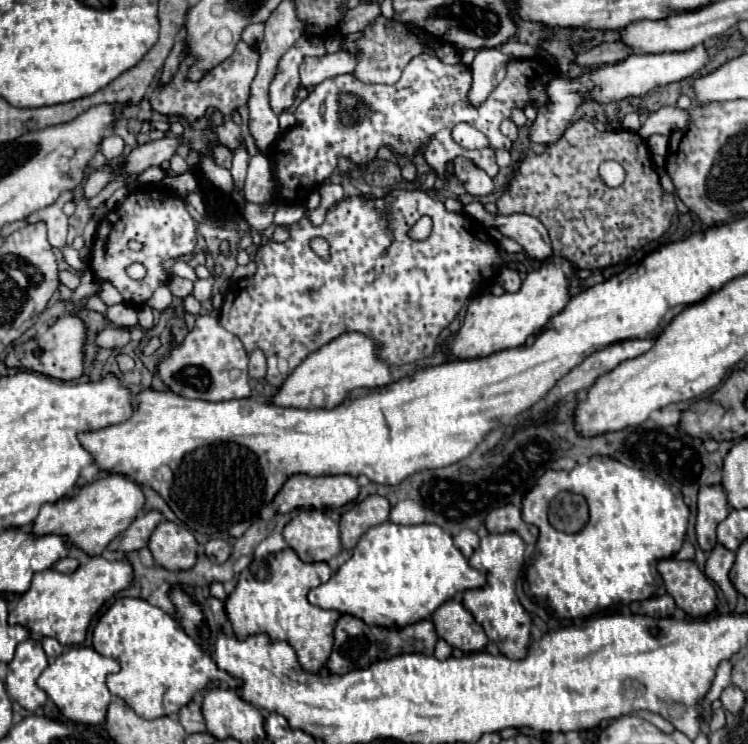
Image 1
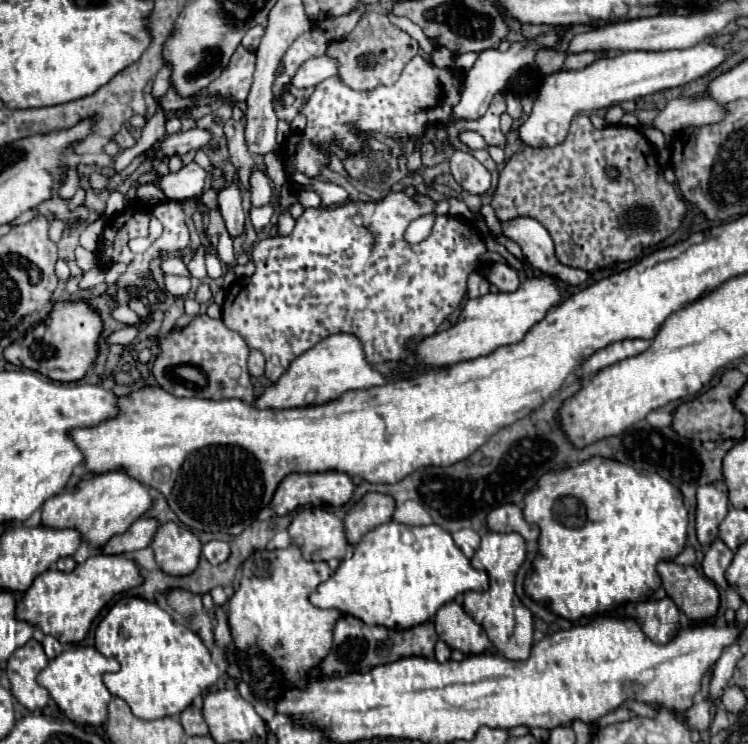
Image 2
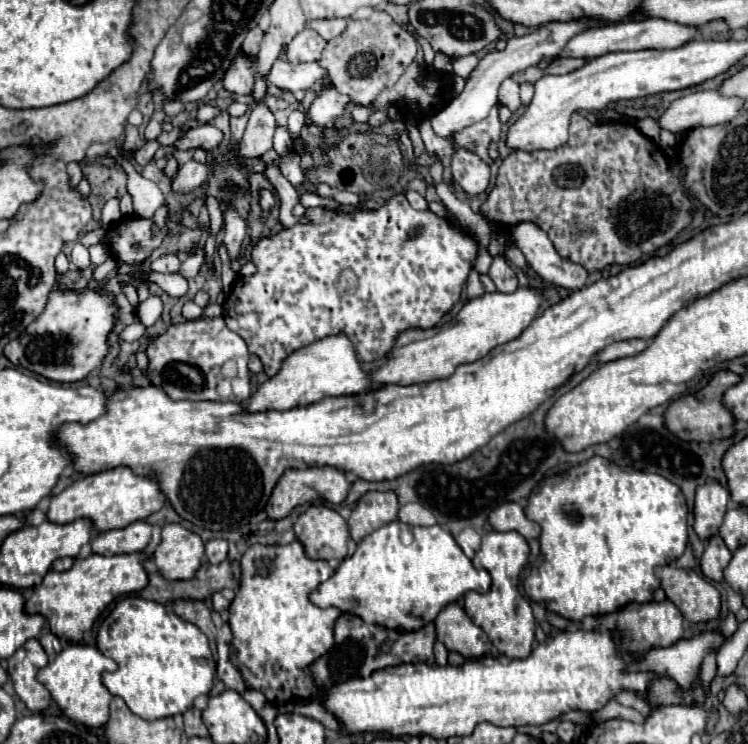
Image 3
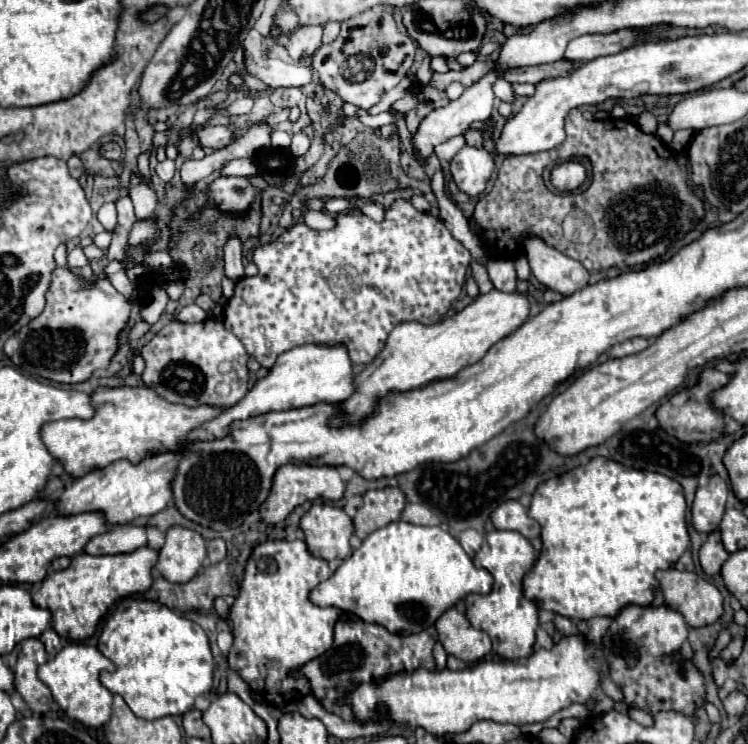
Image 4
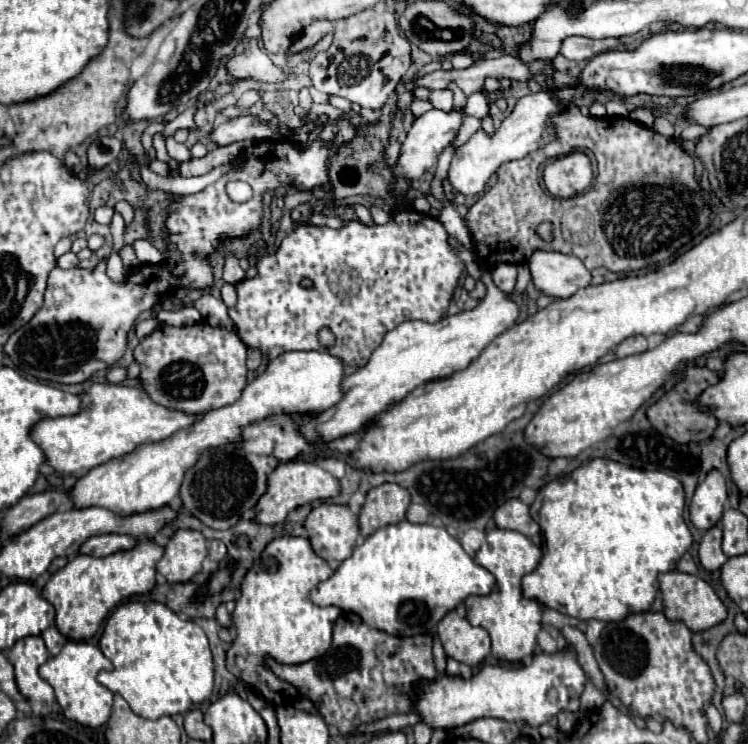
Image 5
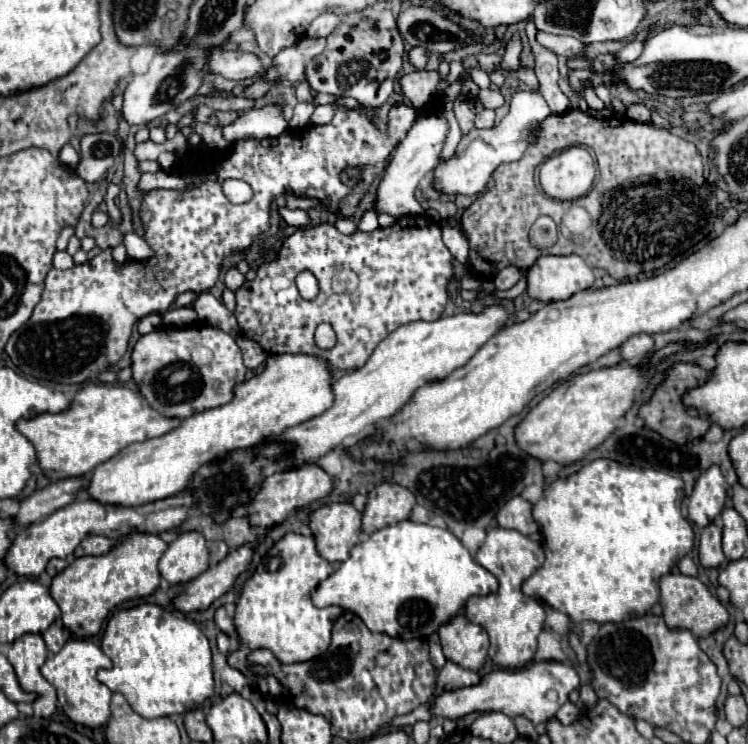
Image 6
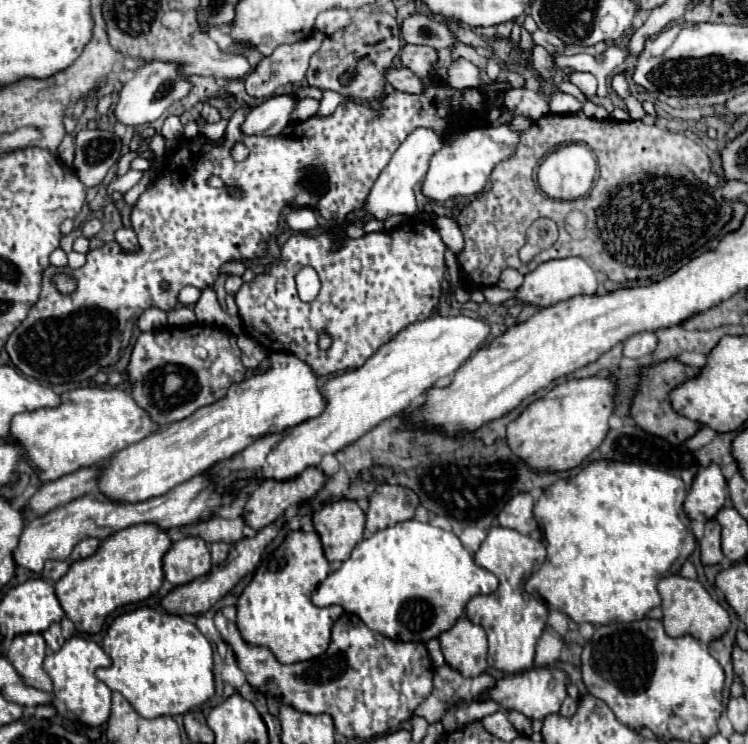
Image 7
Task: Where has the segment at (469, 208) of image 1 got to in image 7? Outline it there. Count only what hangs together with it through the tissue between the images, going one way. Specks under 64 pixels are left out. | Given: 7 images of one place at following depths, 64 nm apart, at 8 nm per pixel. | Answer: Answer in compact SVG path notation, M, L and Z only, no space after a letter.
M562 258L562 260L550 260L540 264L536 270L532 270L530 274L524 276L524 284L516 290L514 300L524 302L524 304L534 304L540 308L548 308L554 306L562 300L574 298L578 294L596 294L598 288L598 280L596 280L596 272L582 260L582 258Z

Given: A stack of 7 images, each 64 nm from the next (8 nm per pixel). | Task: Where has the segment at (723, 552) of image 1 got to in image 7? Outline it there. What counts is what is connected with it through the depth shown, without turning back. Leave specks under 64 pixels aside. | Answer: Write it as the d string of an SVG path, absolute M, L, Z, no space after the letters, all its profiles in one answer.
M708 520L704 526L704 538L700 540L702 564L720 564L724 560L720 548L720 524L716 520Z

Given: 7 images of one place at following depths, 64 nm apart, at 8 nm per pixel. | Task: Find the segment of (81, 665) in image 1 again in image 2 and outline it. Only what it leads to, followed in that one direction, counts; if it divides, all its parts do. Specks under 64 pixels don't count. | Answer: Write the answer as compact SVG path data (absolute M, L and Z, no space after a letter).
M80 646L64 650L60 656L56 656L40 674L38 684L44 686L52 700L60 706L60 710L76 724L90 724L100 726L108 718L108 702L112 700L108 688L102 682L102 676L106 672L118 672L120 664L114 658L102 656L96 648Z

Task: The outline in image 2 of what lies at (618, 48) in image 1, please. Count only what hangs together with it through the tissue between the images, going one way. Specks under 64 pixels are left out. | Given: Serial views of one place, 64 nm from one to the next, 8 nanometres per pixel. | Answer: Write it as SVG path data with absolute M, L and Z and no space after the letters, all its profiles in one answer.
M582 52L582 54L572 54L564 60L564 66L562 70L582 70L586 68L588 64L592 64L596 58L600 58L604 54L594 54L594 52Z

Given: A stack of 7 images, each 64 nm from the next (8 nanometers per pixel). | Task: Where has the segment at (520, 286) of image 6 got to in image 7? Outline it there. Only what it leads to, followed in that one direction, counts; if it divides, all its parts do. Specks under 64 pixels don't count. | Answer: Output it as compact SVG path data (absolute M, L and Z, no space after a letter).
M490 286L490 288L486 288L484 292L486 292L486 300L488 300L490 304L502 304L502 302L506 302L506 300L510 300L510 298L514 296L514 292L502 290L502 288L498 288L498 286Z

